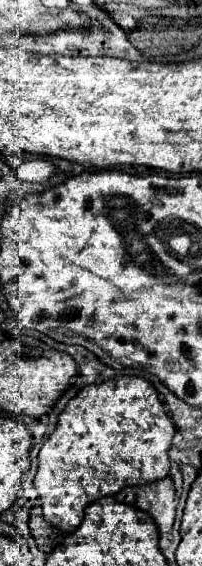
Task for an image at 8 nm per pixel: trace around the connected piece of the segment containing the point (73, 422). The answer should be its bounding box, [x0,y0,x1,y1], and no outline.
[33,375,175,531]

